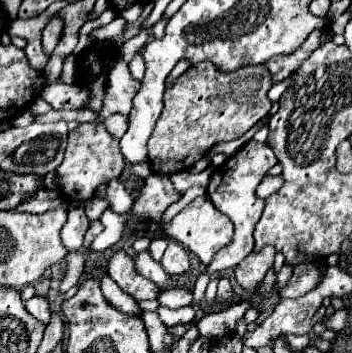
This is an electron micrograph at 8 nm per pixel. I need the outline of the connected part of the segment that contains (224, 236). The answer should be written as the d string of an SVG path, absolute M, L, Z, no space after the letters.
M198 196L194 198L188 206L183 208L174 218L172 222L162 226L162 232L180 242L182 246L186 246L190 252L194 252L202 264L210 264L214 254L218 250L222 250L222 246L226 246L226 242L230 242L230 238L234 236L234 224L230 224L230 218L226 218L224 214L220 214L218 208L214 208L214 204L206 198L206 196Z

